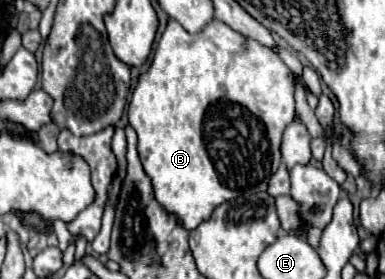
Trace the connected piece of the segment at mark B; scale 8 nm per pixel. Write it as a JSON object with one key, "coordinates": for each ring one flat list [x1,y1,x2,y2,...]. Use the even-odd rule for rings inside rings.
{"coordinates":[[213,18,209,24,205,24,205,28,201,32,189,34,181,24,175,24,175,20,167,20,167,28,165,28,165,32,163,32,163,36,161,36,161,40,155,48,153,62,151,62,149,70,139,76,137,86,133,88,131,102,129,102,129,124,137,132,139,158,141,158,141,164,143,164,147,176,153,180,153,190,155,190,157,202,161,206,165,206,169,212,177,214,181,218,181,224,187,230,193,230,193,228,197,228,197,224,201,220,207,220,211,216,211,212,213,212,213,208,217,208,217,204,223,204,225,200,231,200,231,198,237,198,237,196,243,196,245,192,265,192,269,176,273,172,277,172,279,162,281,162,279,146,281,146,283,130,295,118,293,90,295,90,295,78,293,78,291,70,281,62,281,58,271,48,267,48,267,46,259,44,257,40,251,40,251,38,235,32,225,22]]}

